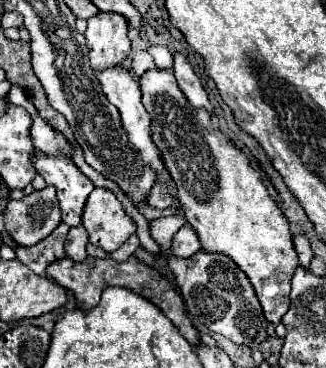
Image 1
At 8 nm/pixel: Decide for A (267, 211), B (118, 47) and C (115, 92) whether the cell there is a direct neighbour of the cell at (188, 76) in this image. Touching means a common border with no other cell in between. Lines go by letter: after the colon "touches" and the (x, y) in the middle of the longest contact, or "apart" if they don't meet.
A: touches (185, 96)
B: apart
C: apart

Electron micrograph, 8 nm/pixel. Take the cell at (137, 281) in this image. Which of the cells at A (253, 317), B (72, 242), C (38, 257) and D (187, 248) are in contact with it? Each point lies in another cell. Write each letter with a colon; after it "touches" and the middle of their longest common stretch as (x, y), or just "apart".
A: touches (183, 301)
B: touches (75, 261)
C: touches (50, 263)
D: apart

